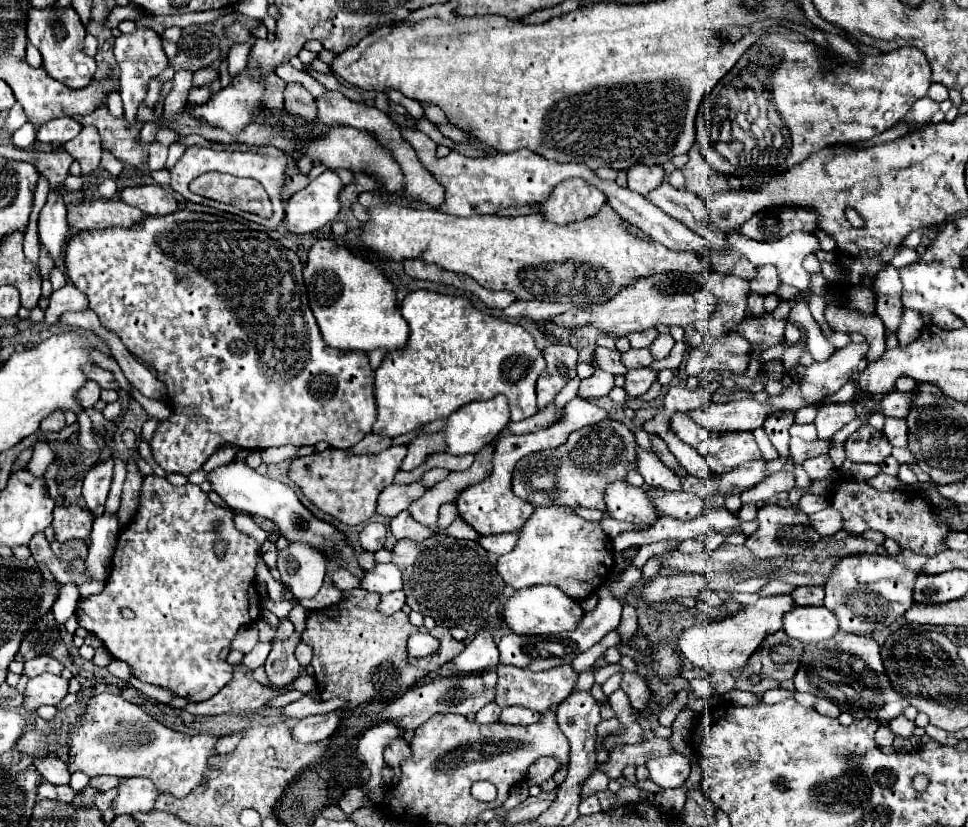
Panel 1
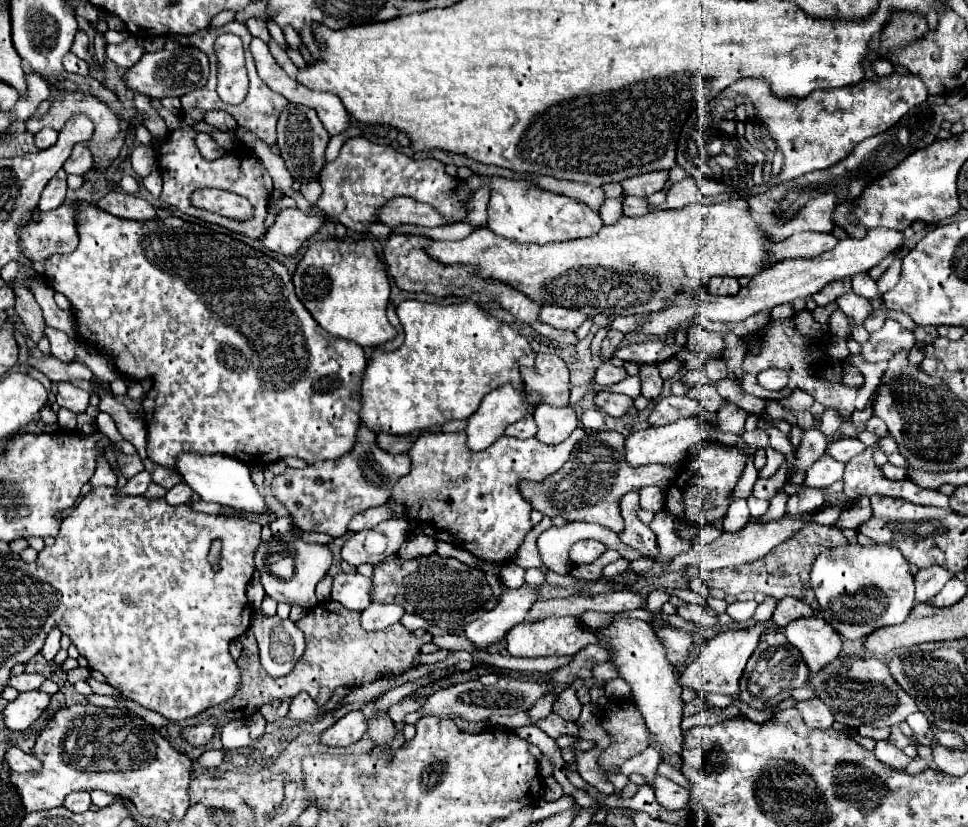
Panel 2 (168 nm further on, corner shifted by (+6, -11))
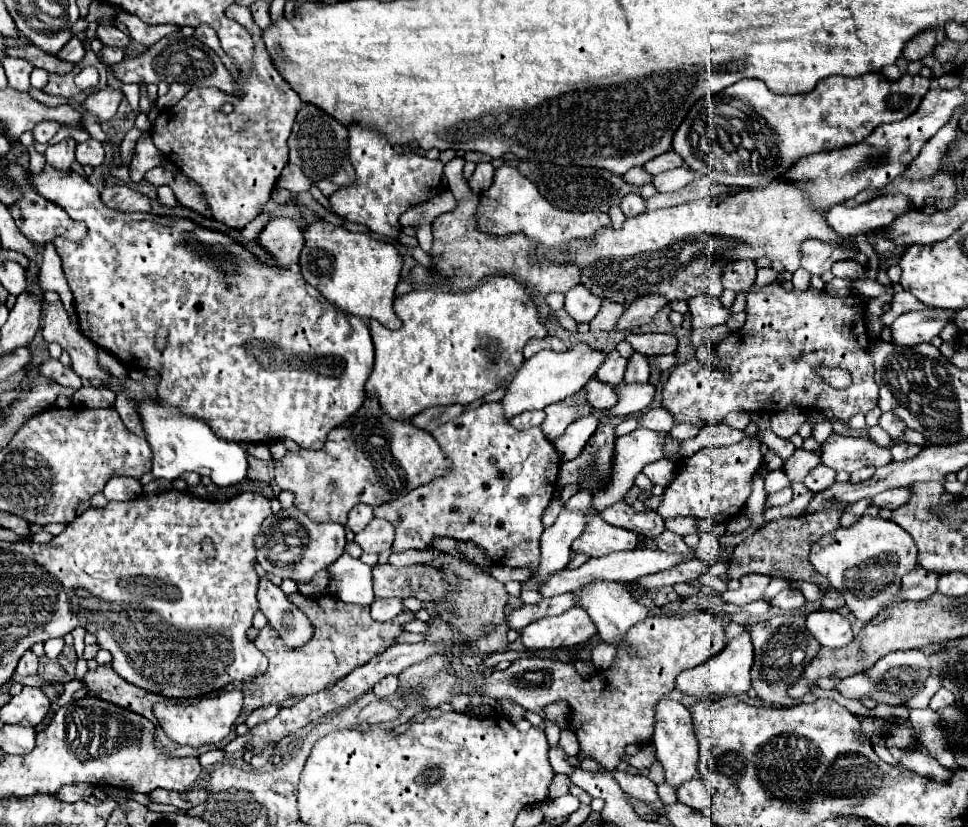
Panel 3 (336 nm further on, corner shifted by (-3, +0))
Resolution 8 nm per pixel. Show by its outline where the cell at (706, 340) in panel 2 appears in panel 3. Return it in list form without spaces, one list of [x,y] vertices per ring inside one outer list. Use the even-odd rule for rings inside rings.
[[[709,295],[703,297],[693,297],[687,301],[689,303],[689,313],[693,317],[693,327],[717,327],[723,325],[729,319],[729,309],[723,307],[723,303],[719,299],[713,299]]]

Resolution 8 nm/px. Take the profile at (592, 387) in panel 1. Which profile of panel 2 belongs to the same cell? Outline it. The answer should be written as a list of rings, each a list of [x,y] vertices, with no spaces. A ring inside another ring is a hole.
[[[540,404],[536,408],[536,424],[538,434],[536,438],[544,444],[558,444],[566,440],[578,426],[576,410],[574,408],[556,408],[548,404]]]

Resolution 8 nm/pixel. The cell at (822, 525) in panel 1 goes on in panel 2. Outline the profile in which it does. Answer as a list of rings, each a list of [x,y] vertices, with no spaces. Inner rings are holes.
[[[858,498],[854,500],[846,510],[842,510],[840,520],[838,520],[838,528],[846,530],[852,528],[856,530],[860,524],[864,524],[868,518],[872,516],[872,506],[870,506],[870,498]]]

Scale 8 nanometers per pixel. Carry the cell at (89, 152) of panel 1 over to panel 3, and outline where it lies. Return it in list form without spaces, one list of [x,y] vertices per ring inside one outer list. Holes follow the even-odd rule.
[[[87,139],[83,143],[77,143],[77,149],[75,149],[75,155],[77,155],[77,161],[81,165],[101,165],[103,159],[105,159],[105,151],[103,151],[103,145],[97,141],[97,139]]]

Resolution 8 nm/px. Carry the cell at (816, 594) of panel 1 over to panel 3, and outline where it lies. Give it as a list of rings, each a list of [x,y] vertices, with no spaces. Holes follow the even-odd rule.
[[[787,589],[787,591],[781,591],[779,595],[775,595],[771,599],[771,605],[773,607],[779,607],[779,609],[799,609],[805,605],[805,597],[799,593],[799,591],[793,591],[793,589]]]

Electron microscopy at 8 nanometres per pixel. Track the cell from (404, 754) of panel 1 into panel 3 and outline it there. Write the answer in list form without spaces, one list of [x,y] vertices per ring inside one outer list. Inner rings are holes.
[[[385,677],[373,687],[377,699],[389,699],[395,691],[397,691],[397,677]]]

